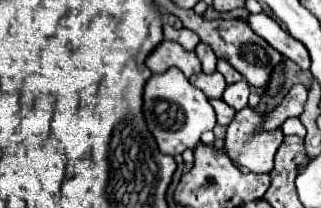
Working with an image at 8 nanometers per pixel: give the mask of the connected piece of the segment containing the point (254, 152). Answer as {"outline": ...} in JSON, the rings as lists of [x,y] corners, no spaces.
{"outline":[[[246,107],[236,113],[234,121],[226,131],[226,151],[230,159],[238,165],[246,165],[252,173],[270,173],[274,167],[274,155],[284,139],[282,129],[272,133],[256,133],[256,127],[262,123],[262,117],[256,109]]]}

